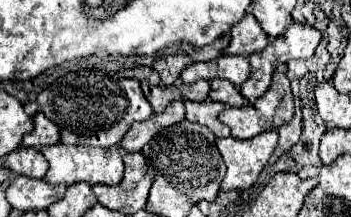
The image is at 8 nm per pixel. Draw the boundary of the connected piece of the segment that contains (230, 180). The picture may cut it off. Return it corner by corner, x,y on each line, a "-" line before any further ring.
265,131
251,139
235,139
235,137
217,139
217,149
227,165
221,189
243,191
253,187
261,169
267,165
277,145
277,137
279,137
277,131

